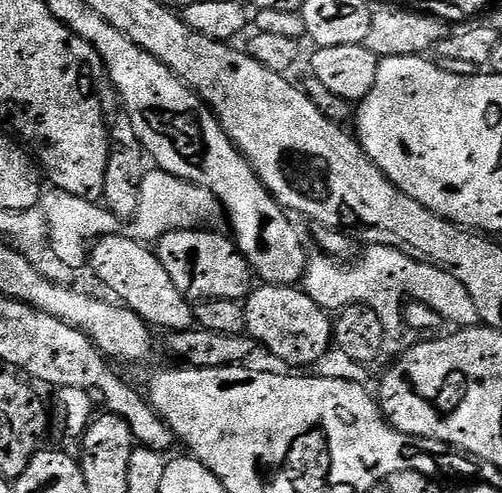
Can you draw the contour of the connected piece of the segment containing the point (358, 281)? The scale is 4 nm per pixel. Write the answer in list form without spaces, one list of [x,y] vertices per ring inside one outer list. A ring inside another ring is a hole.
[[[370,245],[365,250],[366,252],[354,264],[346,263],[350,261],[339,261],[325,253],[314,253],[309,256],[304,276],[304,289],[312,297],[312,301],[316,301],[316,305],[320,305],[328,313],[337,313],[344,307],[370,307],[390,333],[403,330],[404,308],[408,301],[423,303],[439,320],[447,319],[448,322],[455,323],[453,325],[455,328],[479,326],[476,305],[472,305],[472,297],[468,297],[468,289],[464,289],[464,285],[460,285],[460,281],[456,281],[452,273],[427,263],[417,263],[412,257],[391,247]]]

